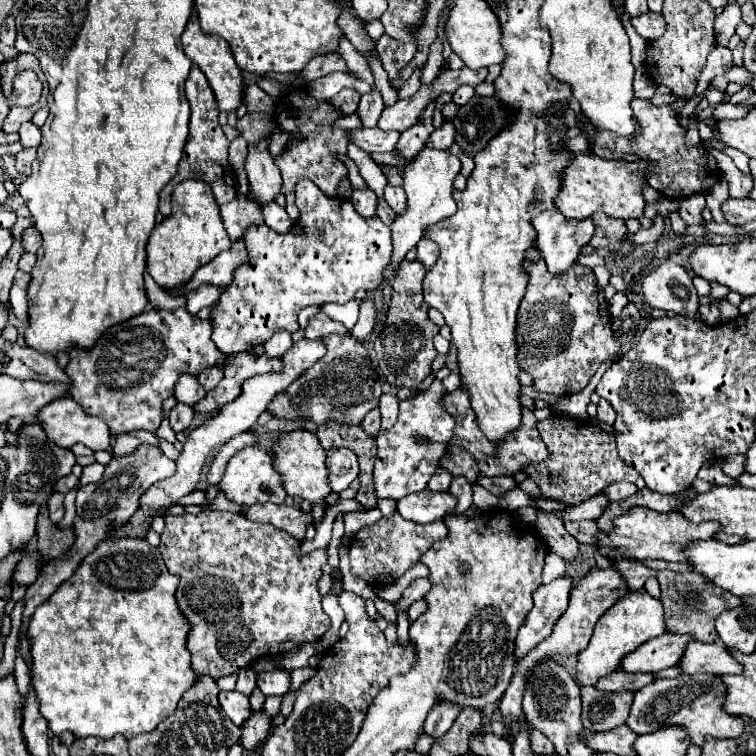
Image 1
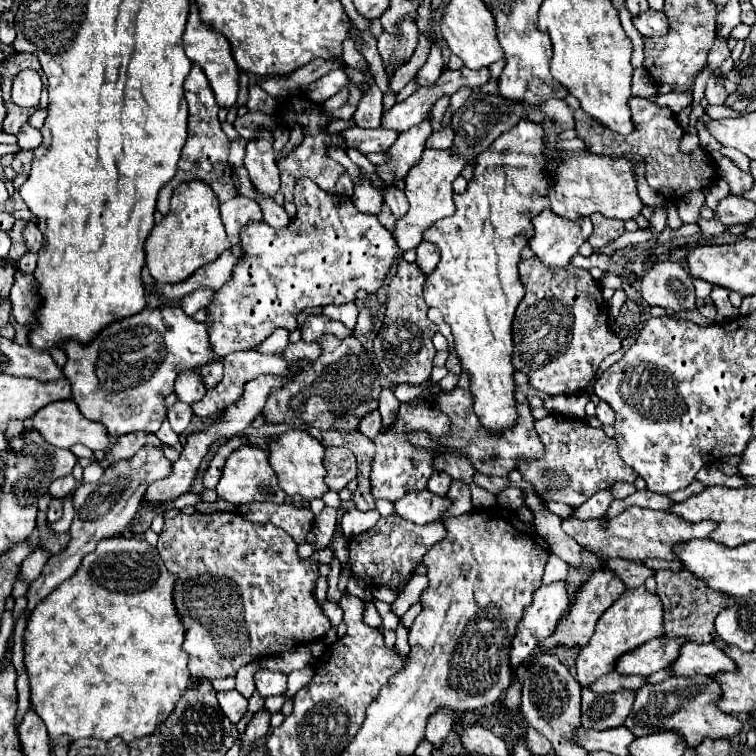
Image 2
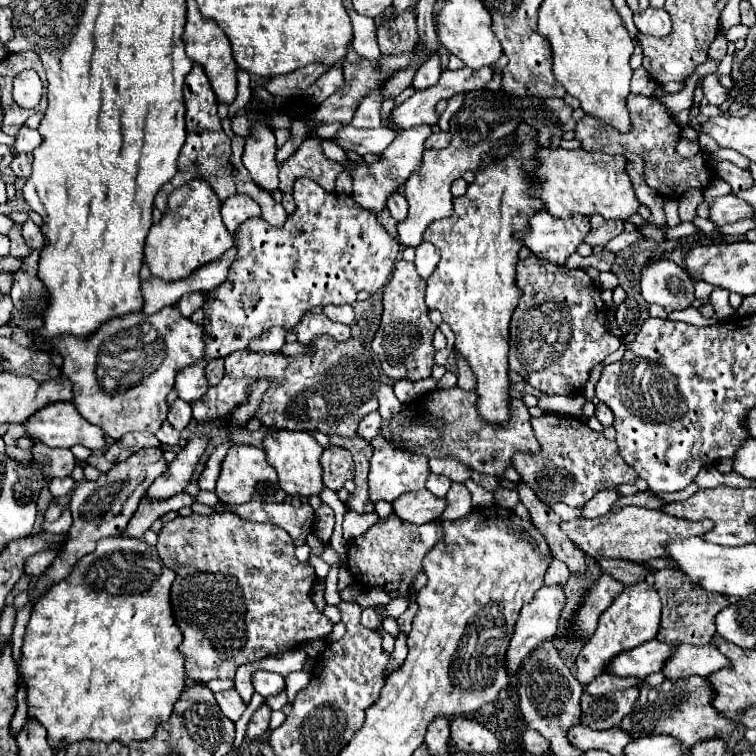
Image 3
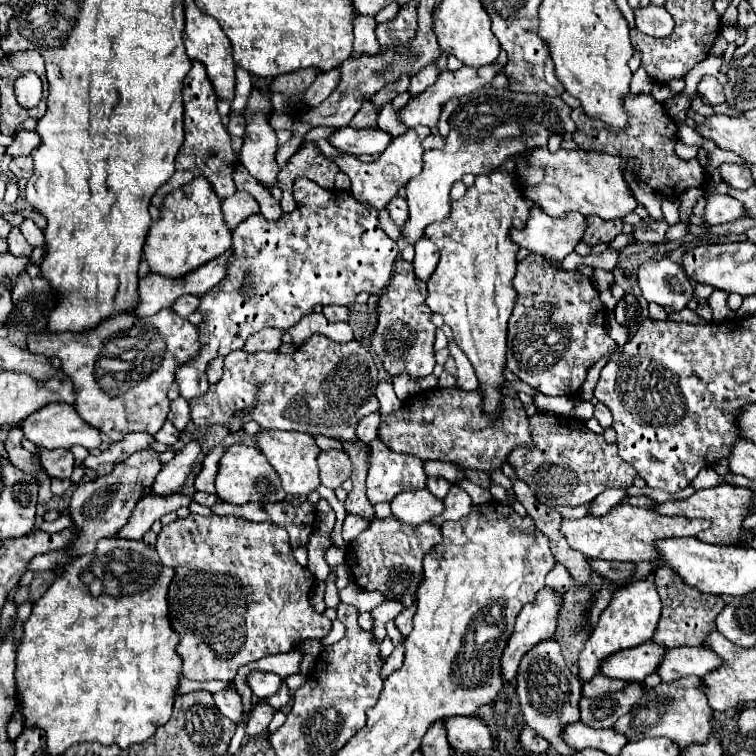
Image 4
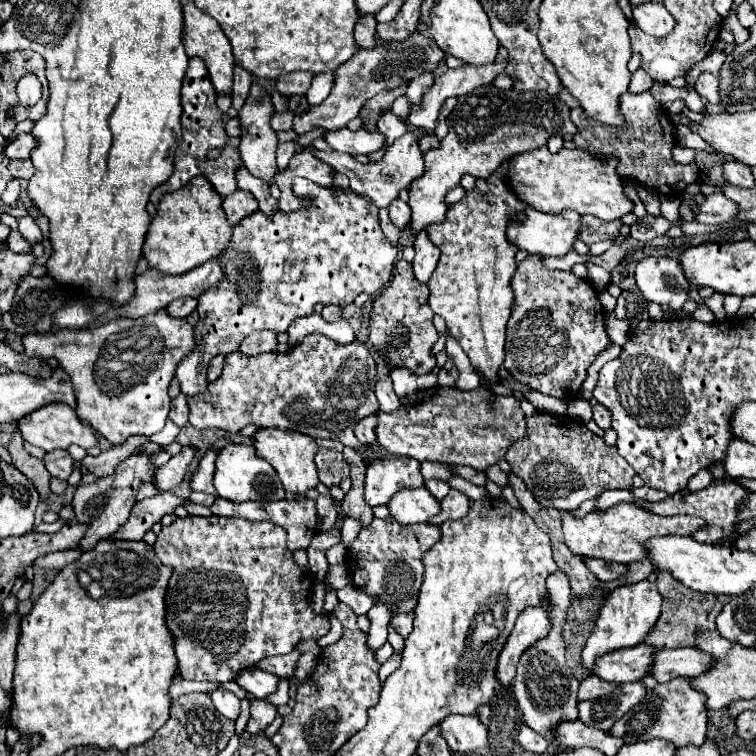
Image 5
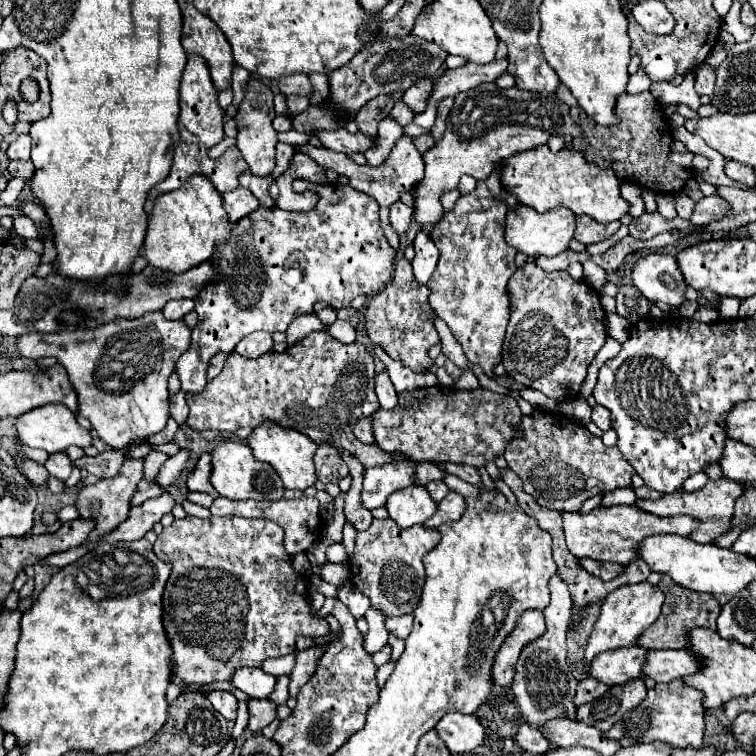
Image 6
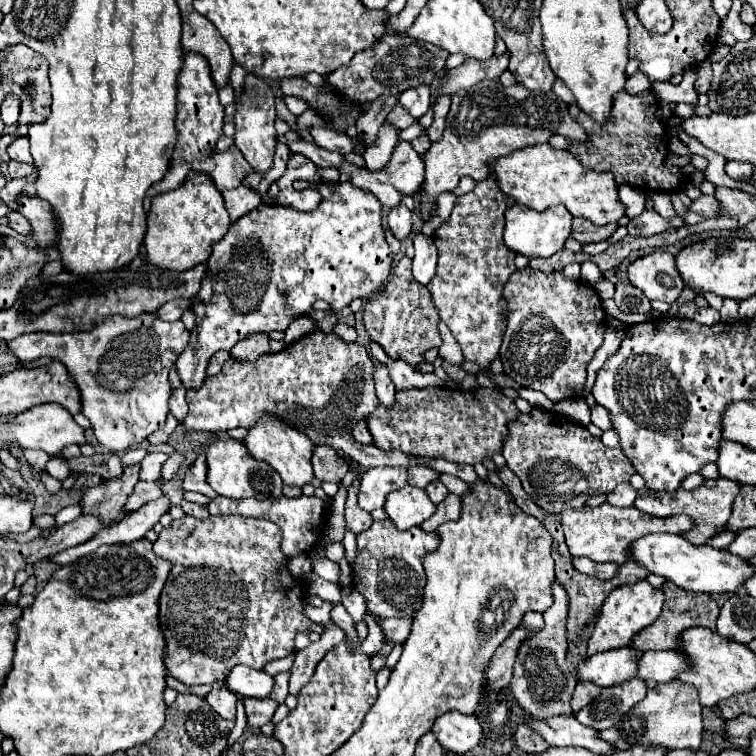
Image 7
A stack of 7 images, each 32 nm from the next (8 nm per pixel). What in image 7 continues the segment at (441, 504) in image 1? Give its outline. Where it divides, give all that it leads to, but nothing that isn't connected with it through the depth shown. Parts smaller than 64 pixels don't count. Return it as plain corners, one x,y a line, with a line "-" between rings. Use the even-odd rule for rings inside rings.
404,486
388,494
384,502
384,510
388,518
394,522
394,526
398,526
398,530
408,530
428,520
434,514
436,506
428,500
422,488

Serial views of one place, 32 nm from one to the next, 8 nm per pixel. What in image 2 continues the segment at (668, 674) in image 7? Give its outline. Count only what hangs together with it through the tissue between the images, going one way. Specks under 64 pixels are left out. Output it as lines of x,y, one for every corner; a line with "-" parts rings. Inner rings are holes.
686,642
680,646
680,654
676,662
672,662
670,672
672,676
714,676
718,672
736,670
736,664
722,652
718,642
712,644
692,644

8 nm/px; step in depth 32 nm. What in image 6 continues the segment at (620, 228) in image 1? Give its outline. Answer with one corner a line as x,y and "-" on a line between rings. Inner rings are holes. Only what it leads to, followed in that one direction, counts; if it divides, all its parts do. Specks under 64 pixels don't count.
580,216
576,222
574,238
580,240
582,244
590,244
590,242
598,242
598,238
610,238
618,228
620,228
620,222
598,224
596,220
592,220
588,216

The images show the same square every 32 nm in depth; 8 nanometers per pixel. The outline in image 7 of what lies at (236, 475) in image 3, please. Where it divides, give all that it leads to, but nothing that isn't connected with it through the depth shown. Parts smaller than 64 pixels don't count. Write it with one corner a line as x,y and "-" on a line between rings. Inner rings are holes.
232,438
226,440
214,440
212,444
208,444
208,448
204,450
206,454
206,462
208,462
208,484
226,498
256,498
256,500
268,500
268,498
280,498
282,496
282,478
280,474
276,474
272,470
272,466
268,466
266,462
260,462
256,458
252,458
244,444

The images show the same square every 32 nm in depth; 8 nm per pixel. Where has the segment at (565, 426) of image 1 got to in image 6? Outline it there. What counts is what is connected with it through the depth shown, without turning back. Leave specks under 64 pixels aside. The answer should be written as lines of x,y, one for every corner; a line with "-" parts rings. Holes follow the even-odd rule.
536,412
524,416
520,422
520,434
508,442
504,458
508,468
520,476
524,490
542,508
558,512
580,510
584,500
596,494
630,486
630,478
634,476
634,468
616,446
604,446
602,440
592,436
584,424
564,414

